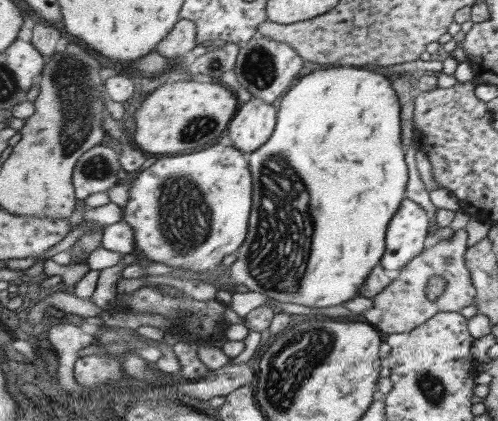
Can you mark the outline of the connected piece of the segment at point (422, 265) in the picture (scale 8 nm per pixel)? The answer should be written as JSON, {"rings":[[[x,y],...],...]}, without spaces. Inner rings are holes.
{"rings":[[[465,229],[454,231],[450,239],[440,240],[429,248],[423,248],[418,256],[412,258],[410,262],[407,262],[399,269],[398,278],[388,283],[388,286],[380,291],[380,294],[370,299],[372,307],[362,313],[364,321],[376,328],[381,335],[386,336],[388,334],[406,333],[420,326],[426,320],[433,318],[438,312],[458,313],[462,308],[473,305],[476,294],[469,278],[469,272],[464,266],[464,253],[466,249],[467,232]],[[433,274],[442,277],[446,281],[446,289],[436,300],[430,301],[422,293],[422,289]]]}

